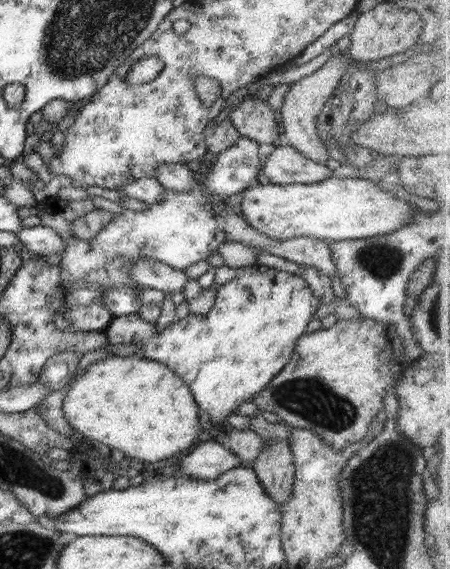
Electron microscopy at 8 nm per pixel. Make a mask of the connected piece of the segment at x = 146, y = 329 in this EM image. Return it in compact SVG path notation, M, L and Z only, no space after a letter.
M278 268L266 272L246 272L220 286L212 309L205 316L189 314L178 318L166 329L157 330L157 325L145 321L138 314L115 317L104 330L108 344L136 343L139 357L156 361L168 367L188 385L200 413L206 413L214 425L226 422L226 418L246 401L261 393L270 381L284 369L292 358L296 342L306 332L310 319L321 301L313 294L301 275L286 273Z

